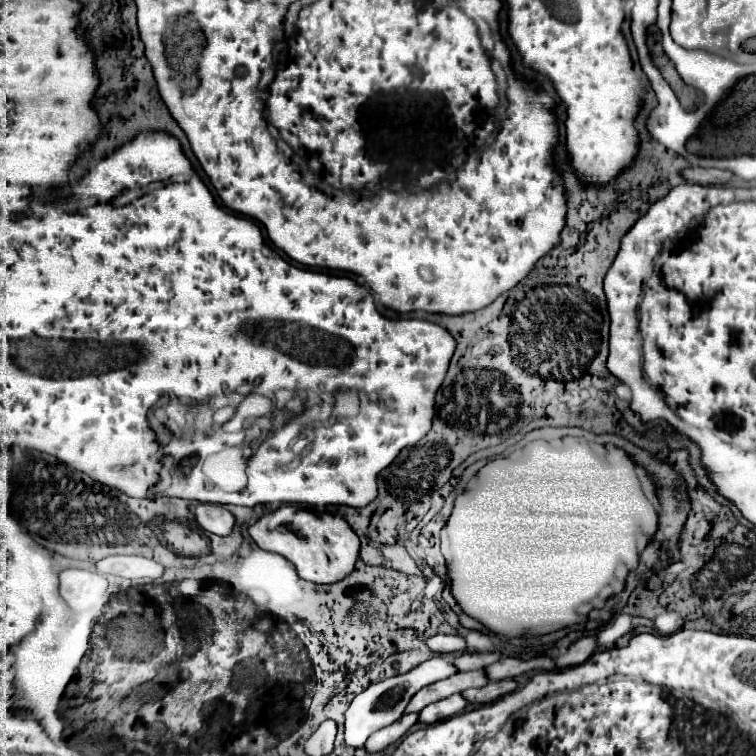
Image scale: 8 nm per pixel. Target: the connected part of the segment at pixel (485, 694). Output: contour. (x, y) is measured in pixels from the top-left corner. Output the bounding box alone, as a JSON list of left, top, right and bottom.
[462,680,516,704]

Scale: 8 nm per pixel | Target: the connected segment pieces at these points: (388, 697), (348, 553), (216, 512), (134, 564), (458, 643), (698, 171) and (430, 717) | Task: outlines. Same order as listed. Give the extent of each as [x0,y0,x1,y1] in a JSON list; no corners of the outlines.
[[344,658,458,748],[248,506,360,584],[192,504,234,536],[96,556,164,578],[426,634,466,654],[680,166,732,184],[420,694,468,724]]

